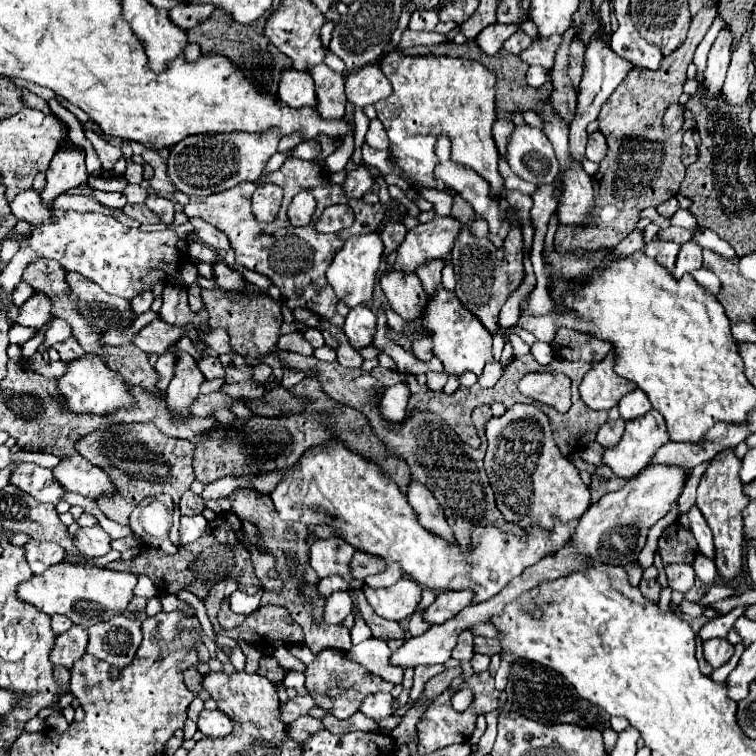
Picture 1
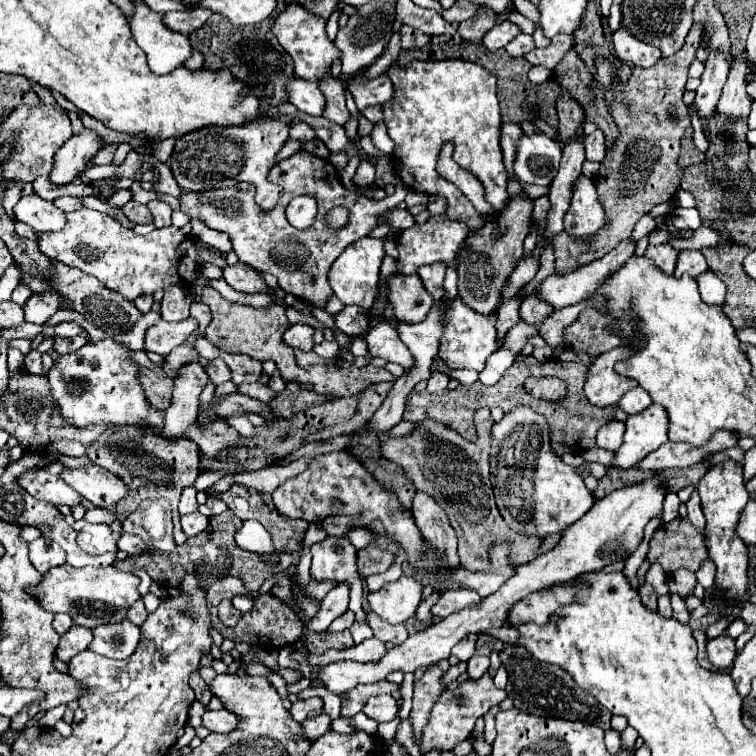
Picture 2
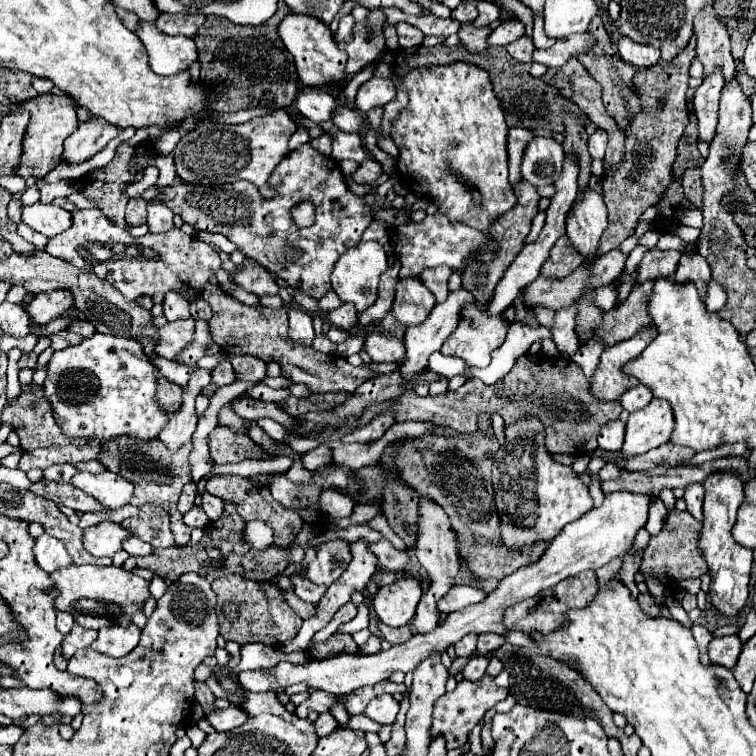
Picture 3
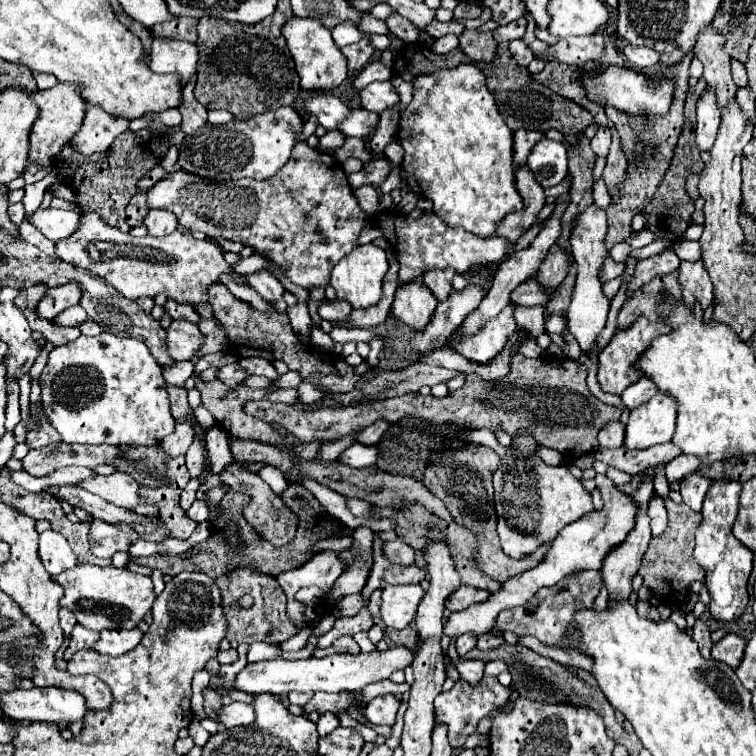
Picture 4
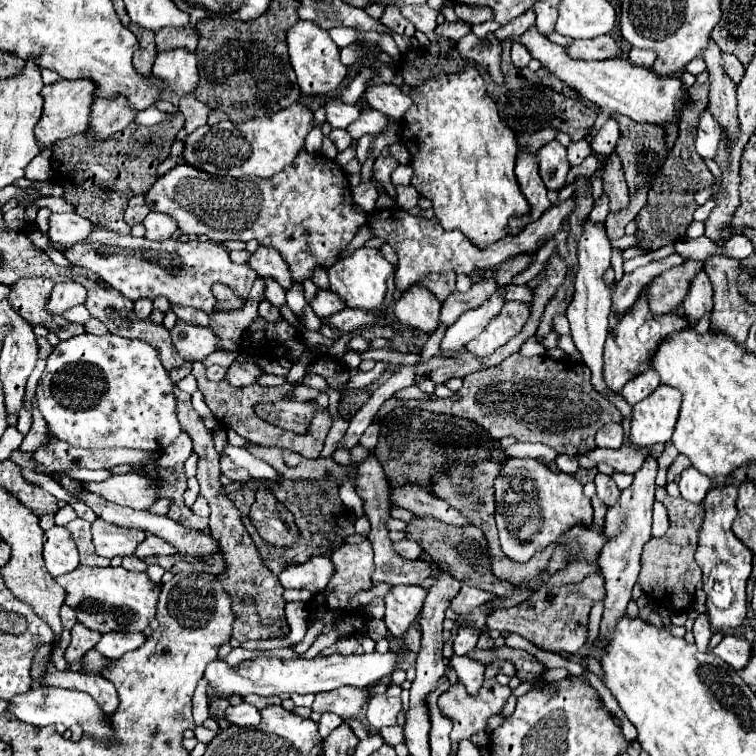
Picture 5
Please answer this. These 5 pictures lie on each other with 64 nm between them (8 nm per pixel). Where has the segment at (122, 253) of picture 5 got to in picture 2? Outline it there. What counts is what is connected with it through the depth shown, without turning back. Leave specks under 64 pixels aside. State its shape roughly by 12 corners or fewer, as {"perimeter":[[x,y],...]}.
{"perimeter":[[68,212],[36,234],[48,258],[134,300],[190,286],[194,238],[138,236],[108,214]]}

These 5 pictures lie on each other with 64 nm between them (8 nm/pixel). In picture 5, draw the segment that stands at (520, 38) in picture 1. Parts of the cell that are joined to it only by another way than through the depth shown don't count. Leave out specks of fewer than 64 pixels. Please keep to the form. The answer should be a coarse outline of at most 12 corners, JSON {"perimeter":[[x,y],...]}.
{"perimeter":[[512,42],[512,62],[524,68],[532,60],[520,42]]}

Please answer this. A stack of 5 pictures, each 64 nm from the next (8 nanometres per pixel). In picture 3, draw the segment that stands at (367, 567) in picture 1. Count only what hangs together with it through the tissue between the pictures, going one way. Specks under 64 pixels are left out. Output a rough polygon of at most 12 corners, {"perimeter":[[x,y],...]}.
{"perimeter":[[388,540],[370,544],[376,570],[402,570],[408,552]]}

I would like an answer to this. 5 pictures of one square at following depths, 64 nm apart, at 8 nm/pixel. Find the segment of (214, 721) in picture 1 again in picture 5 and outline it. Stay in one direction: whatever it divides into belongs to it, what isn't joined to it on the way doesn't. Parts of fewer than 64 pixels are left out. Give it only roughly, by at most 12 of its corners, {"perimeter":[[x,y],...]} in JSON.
{"perimeter":[[242,702],[226,708],[230,724],[256,726],[260,712]]}

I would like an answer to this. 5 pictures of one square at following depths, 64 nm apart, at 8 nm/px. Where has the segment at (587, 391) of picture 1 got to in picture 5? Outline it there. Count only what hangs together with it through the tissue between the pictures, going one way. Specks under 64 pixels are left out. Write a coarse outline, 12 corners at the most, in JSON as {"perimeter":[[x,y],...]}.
{"perimeter":[[646,298],[606,338],[604,382],[620,392],[650,368],[662,338],[688,326]]}

